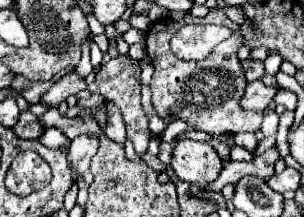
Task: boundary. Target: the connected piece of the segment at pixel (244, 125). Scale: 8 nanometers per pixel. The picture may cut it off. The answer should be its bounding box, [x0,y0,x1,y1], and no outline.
[146,18,262,134]

